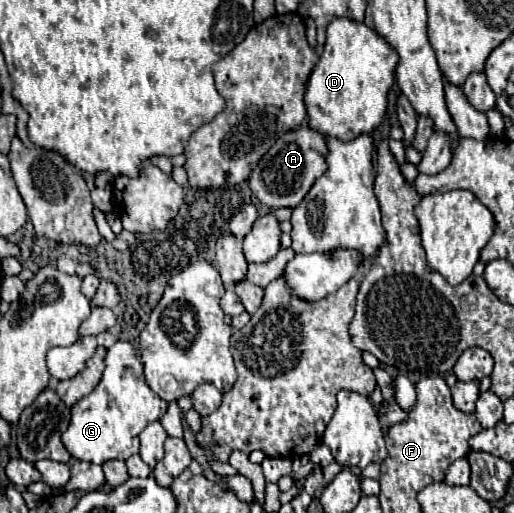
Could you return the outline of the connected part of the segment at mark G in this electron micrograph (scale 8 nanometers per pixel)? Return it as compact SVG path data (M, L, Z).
M118 340L112 348L108 348L104 364L106 370L102 374L102 380L92 394L72 406L68 430L62 434L62 444L74 458L94 464L104 464L112 458L128 460L132 454L138 454L138 434L150 422L162 418L168 408L168 402L162 402L162 398L158 398L146 386L142 362L138 360L132 344Z

